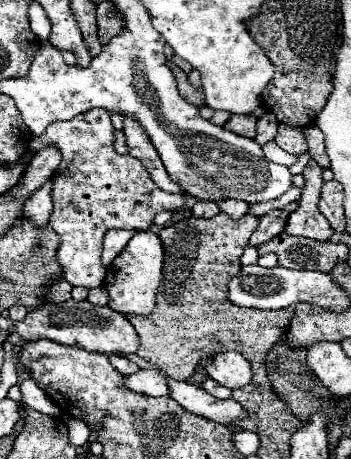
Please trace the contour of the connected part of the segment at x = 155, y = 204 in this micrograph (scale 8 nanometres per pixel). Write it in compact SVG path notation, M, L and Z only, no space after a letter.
M102 107L68 121L54 121L40 137L30 139L30 151L34 153L48 145L56 145L62 153L60 167L52 177L54 209L52 223L48 223L60 235L56 259L70 285L100 287L106 275L106 267L100 261L104 233L108 229L146 231L158 213L180 211L186 205L186 195L158 189L136 157L114 151L114 125L110 113Z

